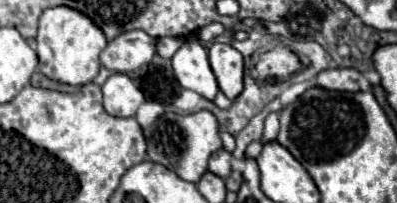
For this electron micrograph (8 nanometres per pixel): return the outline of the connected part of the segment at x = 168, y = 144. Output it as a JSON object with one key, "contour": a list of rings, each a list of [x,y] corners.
{"contour":[[[197,111],[191,115],[165,113],[145,129],[147,155],[151,161],[175,171],[181,179],[197,183],[207,173],[209,157],[223,147],[219,137],[219,123],[211,111]]]}

